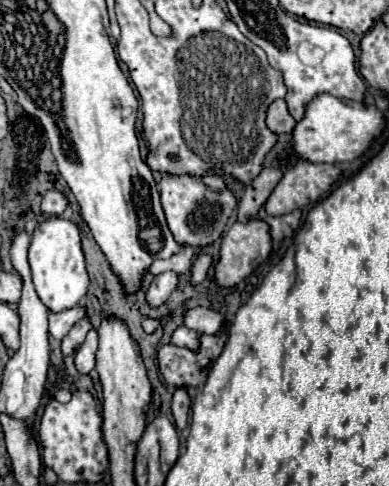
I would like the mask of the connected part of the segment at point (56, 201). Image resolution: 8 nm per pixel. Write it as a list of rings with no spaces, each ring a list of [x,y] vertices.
[[[46,192],[42,198],[42,212],[46,212],[48,216],[60,216],[66,208],[66,198],[60,192]]]

